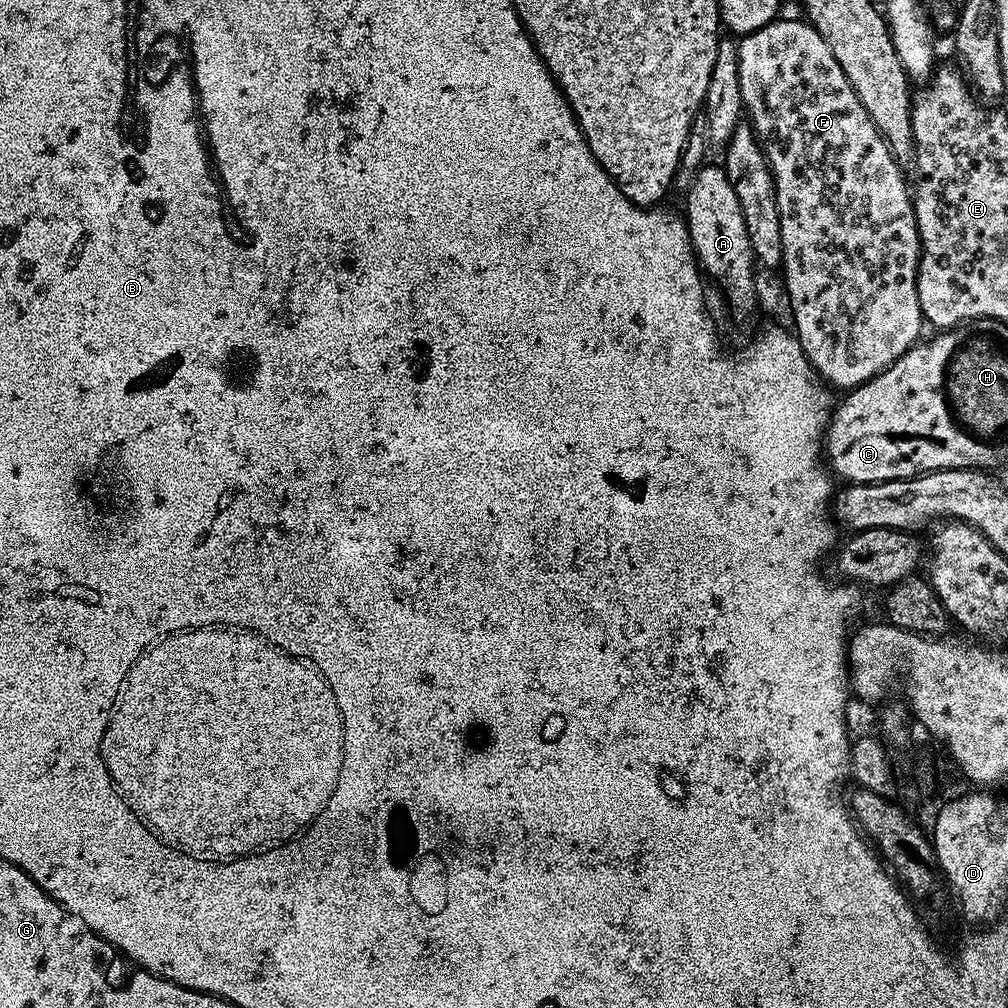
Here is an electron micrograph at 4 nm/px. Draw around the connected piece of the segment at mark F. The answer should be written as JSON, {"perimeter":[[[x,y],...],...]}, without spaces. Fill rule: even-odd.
{"perimeter":[[[777,18],[772,23],[762,26],[762,30],[743,37],[736,49],[738,78],[742,86],[744,112],[764,151],[775,184],[777,208],[781,220],[782,271],[784,270],[782,288],[786,293],[786,300],[788,296],[789,306],[792,307],[792,320],[796,323],[794,335],[799,340],[808,363],[812,365],[821,381],[827,382],[833,389],[851,390],[859,388],[867,380],[874,379],[879,372],[885,372],[894,361],[902,358],[921,339],[920,327],[925,327],[926,321],[918,302],[920,235],[916,225],[914,200],[910,195],[910,184],[904,181],[904,176],[900,173],[903,172],[901,165],[896,163],[888,144],[874,126],[870,114],[866,112],[866,106],[858,102],[858,94],[854,94],[846,74],[842,74],[842,66],[838,66],[834,54],[830,54],[830,46],[826,46],[822,34],[818,34],[818,30],[811,24],[803,19],[800,20]]]}

